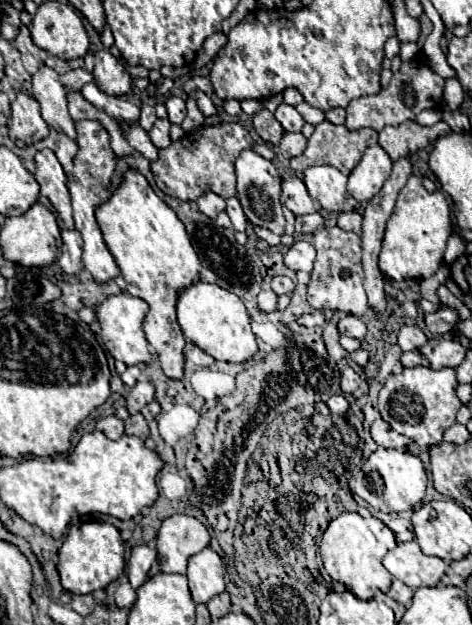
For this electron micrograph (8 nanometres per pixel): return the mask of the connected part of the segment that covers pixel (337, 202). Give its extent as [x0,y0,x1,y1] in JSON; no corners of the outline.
[303,165,357,213]

